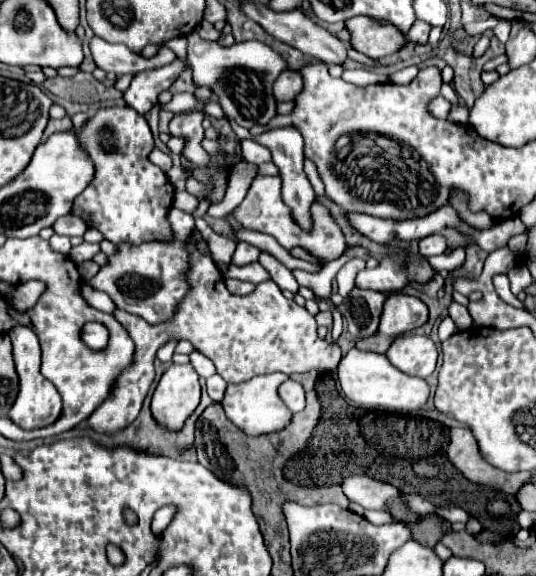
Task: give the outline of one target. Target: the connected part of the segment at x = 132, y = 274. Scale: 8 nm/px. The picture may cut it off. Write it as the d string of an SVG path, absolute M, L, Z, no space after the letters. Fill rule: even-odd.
M170 208L168 212L168 220L170 222L171 228L174 228L174 236L176 240L170 242L170 244L164 244L164 242L144 242L140 246L136 244L118 244L116 246L116 254L108 256L108 262L98 270L98 274L90 280L92 288L100 290L100 292L106 292L112 302L116 304L116 308L120 310L126 310L130 314L136 314L136 316L142 316L146 322L150 324L156 324L160 320L168 320L172 318L172 312L176 308L176 304L184 298L184 294L188 292L188 284L186 284L186 270L188 270L188 254L186 254L186 238L190 236L190 232L194 230L195 220L192 214L188 212L183 212L182 210L176 208Z

